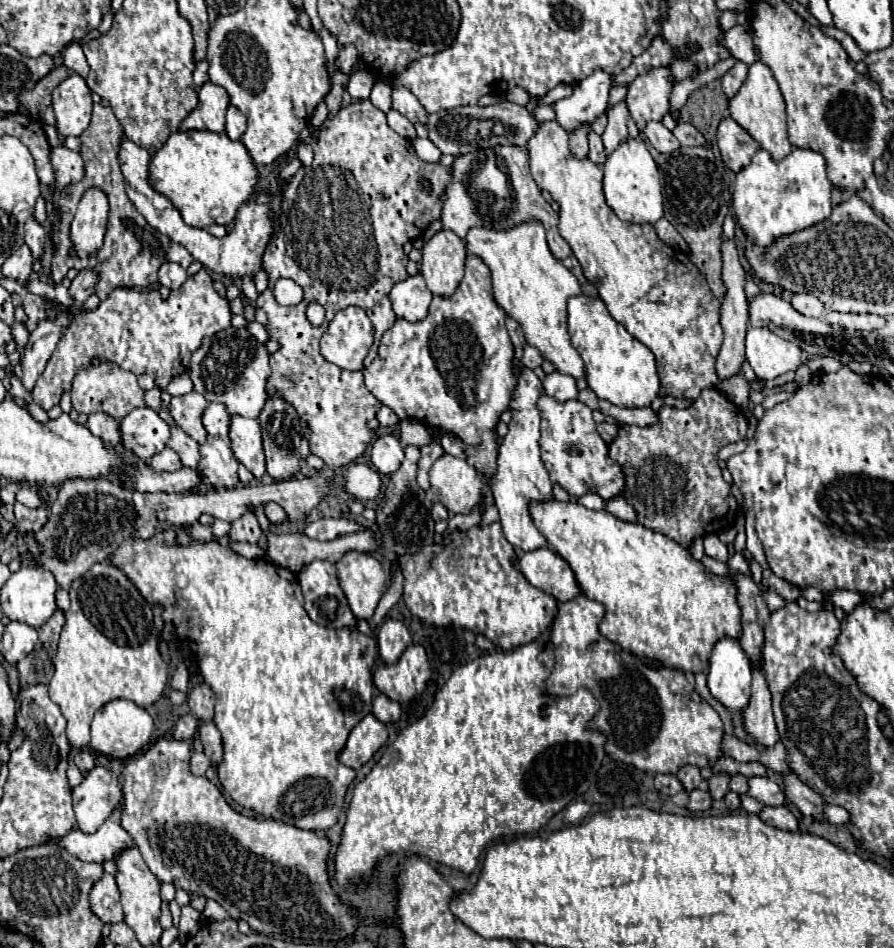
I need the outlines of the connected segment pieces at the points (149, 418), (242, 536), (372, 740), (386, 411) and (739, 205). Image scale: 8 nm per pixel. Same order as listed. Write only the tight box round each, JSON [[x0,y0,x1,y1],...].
[[120,407,170,459],[228,511,262,545],[340,713,388,769],[376,405,398,427],[734,147,830,247]]

